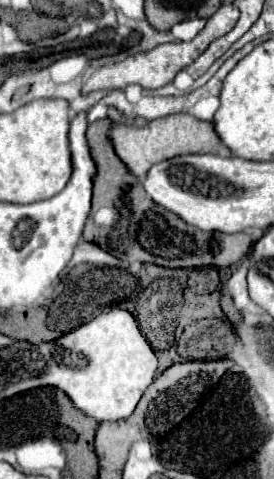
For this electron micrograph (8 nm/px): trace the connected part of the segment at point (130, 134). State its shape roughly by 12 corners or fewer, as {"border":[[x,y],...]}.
{"border":[[169,114],[141,128],[119,122],[115,152],[145,178],[185,154],[231,156],[213,122]]}

